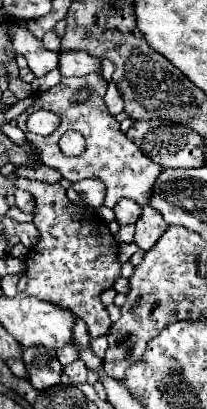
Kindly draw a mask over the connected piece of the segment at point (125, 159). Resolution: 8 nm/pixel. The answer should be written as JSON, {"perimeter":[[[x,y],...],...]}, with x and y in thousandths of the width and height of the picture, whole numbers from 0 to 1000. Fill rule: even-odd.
{"perimeter":[[[435,178],[415,193],[396,193],[396,188],[300,193],[271,213],[222,218],[222,222],[184,222],[184,227],[145,232],[155,257],[116,276],[97,276],[77,286],[87,311],[126,325],[145,355],[193,379],[203,399],[232,403],[232,408],[280,413],[309,438],[329,438],[329,443],[386,443],[386,438],[425,433],[425,438],[493,443],[512,452],[512,491],[502,491],[512,506],[551,506],[580,482],[618,482],[618,487],[647,487],[676,501],[705,501],[705,491],[725,482],[725,462],[734,462],[763,423],[783,418],[783,408],[754,403],[754,399],[734,399],[705,379],[686,379],[676,364],[647,355],[647,345],[628,345],[609,335],[609,325],[580,320],[580,301],[512,267],[512,252],[502,252],[512,218],[522,218],[522,198],[493,183],[473,183],[473,178]],[[357,198],[406,198],[396,208],[454,213],[454,227],[444,227],[444,237],[435,237],[425,252],[367,257],[348,247],[348,237],[357,237]],[[473,198],[493,198],[493,208],[473,208]],[[184,267],[232,267],[232,271],[271,276],[300,291],[290,306],[280,306],[280,315],[251,330],[203,335],[203,330],[164,330],[145,320],[126,320],[135,281],[155,281]],[[338,315],[386,320],[406,330],[406,340],[415,340],[415,369],[386,384],[319,384],[290,369],[290,359],[280,359],[290,335],[319,320],[338,320]]]}

